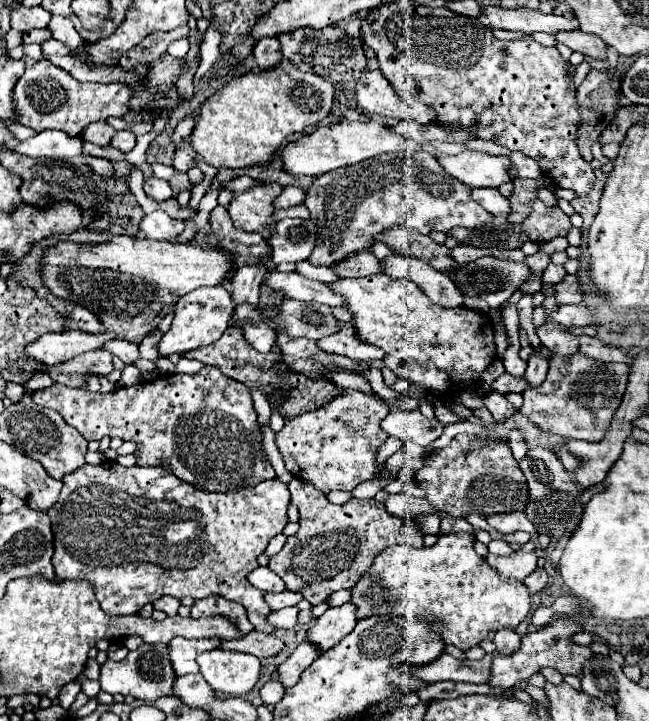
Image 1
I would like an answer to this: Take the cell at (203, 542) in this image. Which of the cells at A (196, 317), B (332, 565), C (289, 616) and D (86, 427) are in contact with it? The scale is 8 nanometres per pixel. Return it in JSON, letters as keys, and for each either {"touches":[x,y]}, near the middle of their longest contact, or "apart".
{"A":"apart","B":{"touches":[289,493]},"C":{"touches":[270,622]},"D":{"touches":[197,486]}}

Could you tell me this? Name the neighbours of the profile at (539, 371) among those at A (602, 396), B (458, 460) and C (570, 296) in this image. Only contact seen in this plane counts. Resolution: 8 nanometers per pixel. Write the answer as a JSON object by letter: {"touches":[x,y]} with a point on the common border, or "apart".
{"A":{"touches":[544,379]},"B":"apart","C":"apart"}

